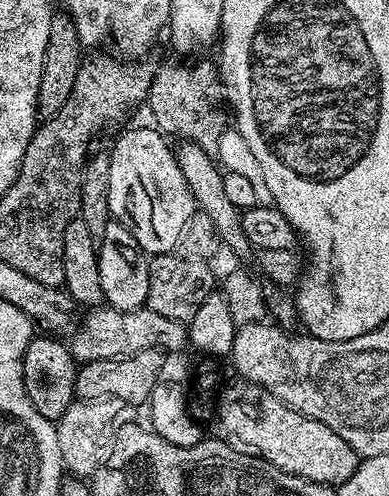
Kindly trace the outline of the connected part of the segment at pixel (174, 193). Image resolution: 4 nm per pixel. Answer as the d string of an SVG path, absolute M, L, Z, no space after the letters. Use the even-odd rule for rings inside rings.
M149 128L120 134L114 150L109 150L108 207L111 218L128 227L148 255L174 253L180 230L195 213L196 206L172 145L170 149L171 142L157 128Z

